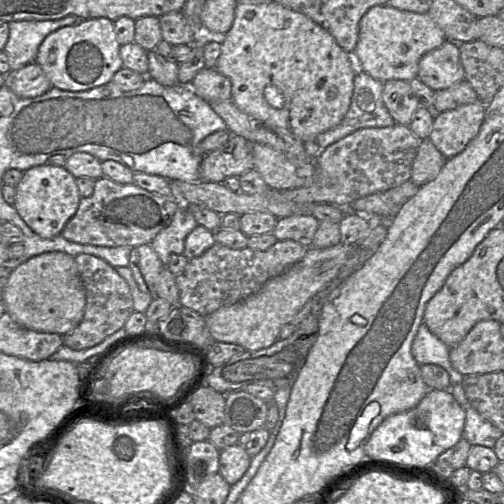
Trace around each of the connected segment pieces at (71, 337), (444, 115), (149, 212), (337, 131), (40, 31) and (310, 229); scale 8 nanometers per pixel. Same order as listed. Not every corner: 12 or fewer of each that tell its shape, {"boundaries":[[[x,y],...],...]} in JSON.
{"boundaries":[[[74,256],[82,320],[63,344],[91,348],[134,312],[127,282],[103,259]],[[486,103],[435,113],[428,139],[446,159],[478,135]],[[103,175],[61,235],[93,246],[150,245],[178,196]],[[359,69],[350,107],[316,136],[323,150],[352,132],[396,124],[383,82]],[[59,20],[8,22],[4,53],[11,71],[35,62],[52,32],[76,25]],[[311,214],[279,218],[272,234],[309,248],[320,222]]]}

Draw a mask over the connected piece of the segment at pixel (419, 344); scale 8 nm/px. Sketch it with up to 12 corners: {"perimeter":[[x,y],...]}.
{"perimeter":[[422,323],[411,353],[419,365],[443,367],[451,382],[464,376],[451,365],[450,348]]}

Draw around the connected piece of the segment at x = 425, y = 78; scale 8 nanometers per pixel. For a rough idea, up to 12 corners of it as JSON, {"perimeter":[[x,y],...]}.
{"perimeter":[[459,44],[425,53],[417,77],[433,91],[464,80]]}

